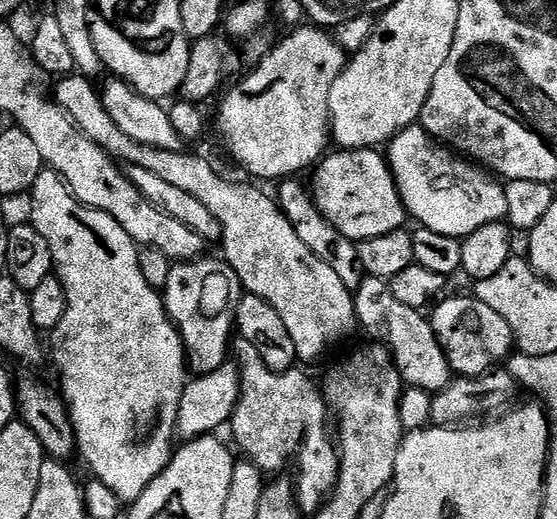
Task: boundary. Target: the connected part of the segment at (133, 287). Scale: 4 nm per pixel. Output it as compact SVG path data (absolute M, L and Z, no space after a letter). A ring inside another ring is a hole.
M51 170L44 171L38 178L38 182L34 182L30 199L32 199L30 223L32 227L37 228L43 234L46 242L50 242L54 272L55 275L60 277L66 294L66 314L60 325L54 330L56 364L60 367L60 380L64 383L62 395L68 401L68 407L72 413L72 425L76 428L76 442L79 453L82 456L84 454L85 462L92 467L91 475L95 479L106 482L106 486L110 486L110 490L114 490L114 494L118 494L120 501L134 502L166 470L174 455L172 439L176 440L178 436L176 423L178 422L180 400L184 397L185 387L190 380L190 377L188 377L190 357L184 347L184 339L180 337L175 322L168 316L168 311L164 308L163 295L153 288L143 276L142 266L140 265L141 249L136 241L132 240L130 234L126 234L124 227L114 217L102 210L94 210L83 204L69 188L68 183L59 174Z

